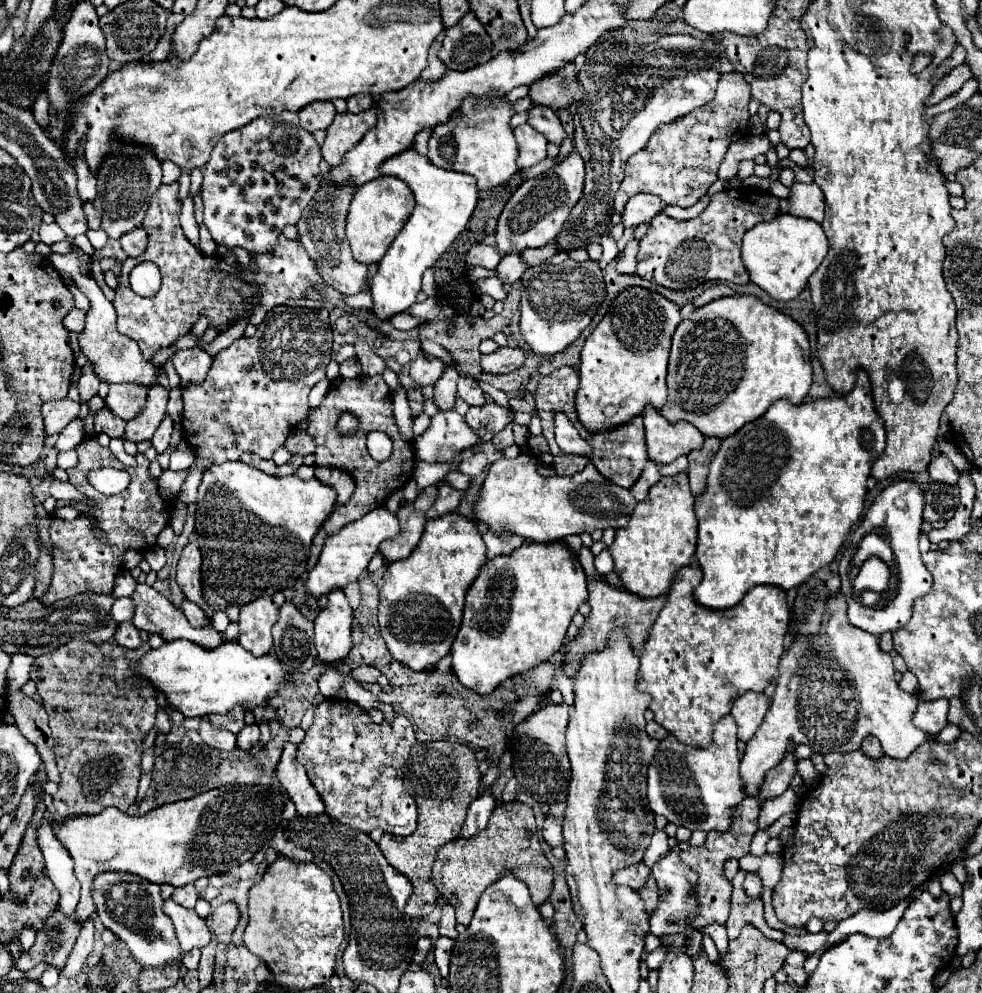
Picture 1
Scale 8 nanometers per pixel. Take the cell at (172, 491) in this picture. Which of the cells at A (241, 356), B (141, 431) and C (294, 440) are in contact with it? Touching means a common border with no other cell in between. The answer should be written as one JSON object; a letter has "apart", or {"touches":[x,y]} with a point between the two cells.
{"A":{"touches":[183,483]},"B":"apart","C":"apart"}

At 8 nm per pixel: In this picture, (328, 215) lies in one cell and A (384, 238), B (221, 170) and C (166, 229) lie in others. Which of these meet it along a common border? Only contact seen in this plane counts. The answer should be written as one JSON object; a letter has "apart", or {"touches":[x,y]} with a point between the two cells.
{"A":{"touches":[345,233]},"B":{"touches":[310,202]},"C":{"touches":[312,260]}}

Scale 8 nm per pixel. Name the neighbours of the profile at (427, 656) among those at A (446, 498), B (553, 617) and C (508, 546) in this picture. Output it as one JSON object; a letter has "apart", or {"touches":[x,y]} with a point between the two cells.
{"A":{"touches":[441,515]},"B":{"touches":[464,607]},"C":{"touches":[484,545]}}

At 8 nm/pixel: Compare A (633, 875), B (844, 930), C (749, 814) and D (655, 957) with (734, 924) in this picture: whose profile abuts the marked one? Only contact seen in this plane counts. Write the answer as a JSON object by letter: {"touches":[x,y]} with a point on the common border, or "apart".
{"A":"apart","B":"apart","C":{"touches":[730,901]},"D":"apart"}

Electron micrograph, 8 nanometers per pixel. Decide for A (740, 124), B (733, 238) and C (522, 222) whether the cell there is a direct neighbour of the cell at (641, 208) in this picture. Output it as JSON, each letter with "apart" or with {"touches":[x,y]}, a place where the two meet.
{"A":{"touches":[644,192]},"B":{"touches":[655,216]},"C":"apart"}

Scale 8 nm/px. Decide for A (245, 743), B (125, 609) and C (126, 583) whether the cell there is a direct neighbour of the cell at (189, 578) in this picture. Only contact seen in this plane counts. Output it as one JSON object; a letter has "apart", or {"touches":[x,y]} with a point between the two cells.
{"A":"apart","B":"apart","C":"apart"}

